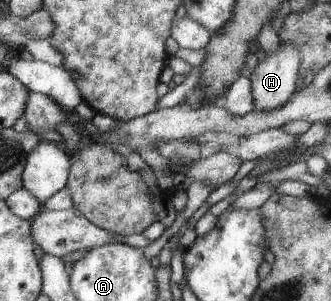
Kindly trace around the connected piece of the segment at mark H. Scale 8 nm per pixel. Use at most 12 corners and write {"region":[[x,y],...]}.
{"region":[[280,42],[249,79],[254,111],[293,95],[299,50]]}

